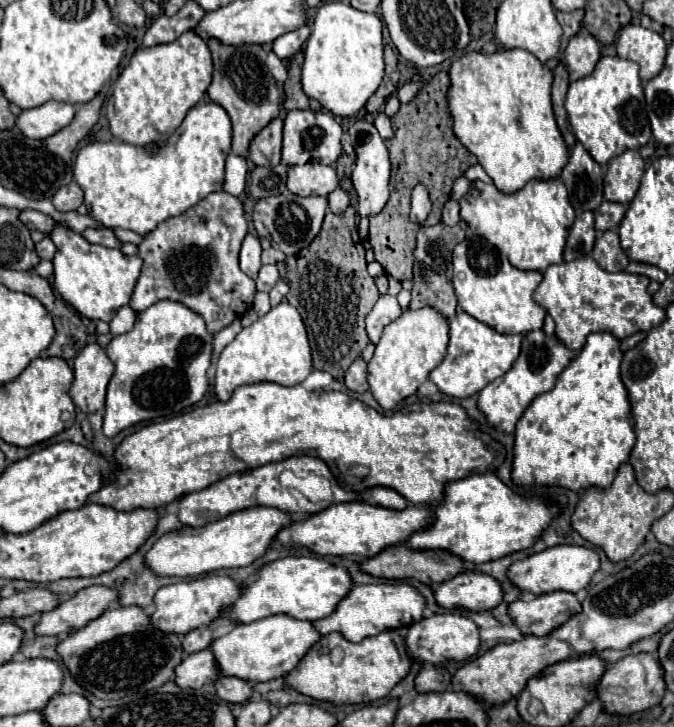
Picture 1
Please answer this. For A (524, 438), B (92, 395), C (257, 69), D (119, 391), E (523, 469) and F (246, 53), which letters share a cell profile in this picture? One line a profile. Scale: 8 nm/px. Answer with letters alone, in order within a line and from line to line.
A E
B
C F
D

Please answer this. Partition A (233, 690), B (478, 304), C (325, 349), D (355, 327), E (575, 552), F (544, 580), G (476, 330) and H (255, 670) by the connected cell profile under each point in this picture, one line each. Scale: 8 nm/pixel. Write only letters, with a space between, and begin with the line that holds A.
A
B
C D
E F
G
H

